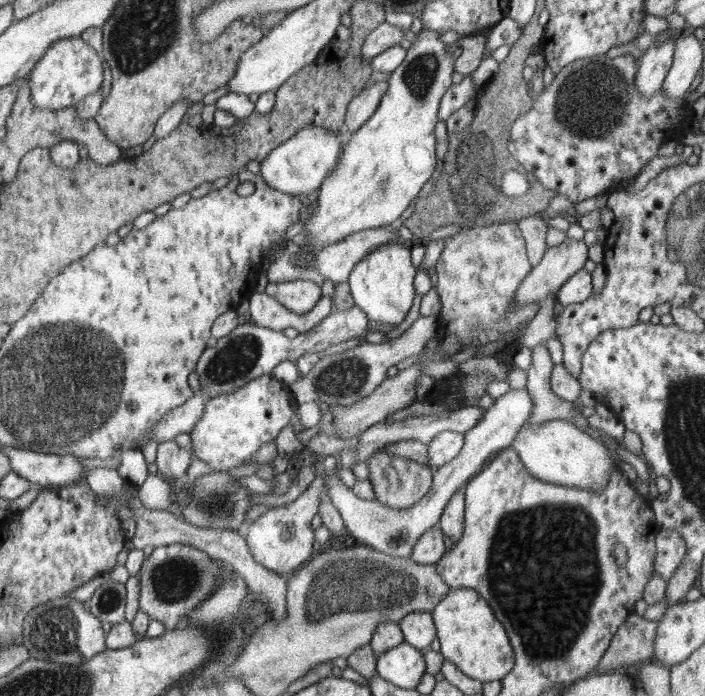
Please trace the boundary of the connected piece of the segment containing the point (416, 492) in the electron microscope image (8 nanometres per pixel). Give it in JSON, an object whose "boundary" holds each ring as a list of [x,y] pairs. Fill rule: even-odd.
{"boundary":[[[379,449],[369,458],[367,463],[368,472],[370,472],[368,478],[370,478],[376,500],[390,508],[405,509],[420,502],[431,490],[434,482],[432,468],[421,465],[408,457],[396,455],[396,453],[394,455],[386,453],[386,449]]]}

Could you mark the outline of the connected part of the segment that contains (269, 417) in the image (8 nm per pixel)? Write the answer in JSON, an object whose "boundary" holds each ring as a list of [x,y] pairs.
{"boundary":[[[272,374],[253,378],[236,390],[211,397],[204,407],[204,415],[189,433],[189,450],[194,458],[206,462],[208,466],[221,471],[240,466],[250,460],[254,452],[266,442],[275,442],[283,428],[291,423],[293,407],[288,404],[288,394]]]}

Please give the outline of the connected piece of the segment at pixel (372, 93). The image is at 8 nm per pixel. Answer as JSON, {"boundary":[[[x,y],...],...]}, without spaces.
{"boundary":[[[386,81],[374,82],[366,91],[360,92],[347,108],[346,126],[354,132],[363,126],[379,108],[390,85]]]}

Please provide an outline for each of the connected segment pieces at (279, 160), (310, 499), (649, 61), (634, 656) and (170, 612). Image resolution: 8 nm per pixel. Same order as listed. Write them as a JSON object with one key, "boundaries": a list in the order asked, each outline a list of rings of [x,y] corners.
{"boundaries":[[[[304,126],[267,155],[267,159],[260,163],[259,176],[269,188],[283,194],[299,197],[316,192],[342,159],[339,135],[340,132],[332,132],[328,128]]],[[[316,475],[307,489],[297,498],[296,503],[288,508],[270,508],[270,511],[261,515],[252,524],[245,527],[244,536],[250,548],[250,554],[258,564],[264,568],[287,575],[309,561],[314,555],[314,530],[311,527],[312,518],[318,512],[320,494],[325,488],[324,476]]],[[[673,31],[666,44],[652,44],[639,58],[636,71],[636,90],[642,96],[652,96],[664,84],[666,73],[674,60],[676,38],[680,31]]],[[[628,615],[628,624],[616,632],[612,648],[603,656],[598,667],[588,676],[621,671],[636,663],[645,663],[653,657],[653,639],[658,621],[645,622],[640,615]]],[[[182,543],[154,547],[152,554],[146,557],[140,571],[139,610],[151,619],[162,622],[166,630],[174,630],[182,623],[184,616],[192,612],[200,602],[212,596],[212,592],[224,580],[224,572],[233,574],[232,568],[220,559],[208,556],[203,549]]]]}

